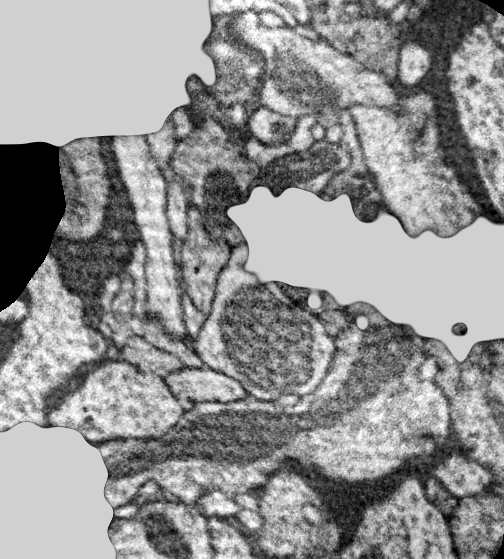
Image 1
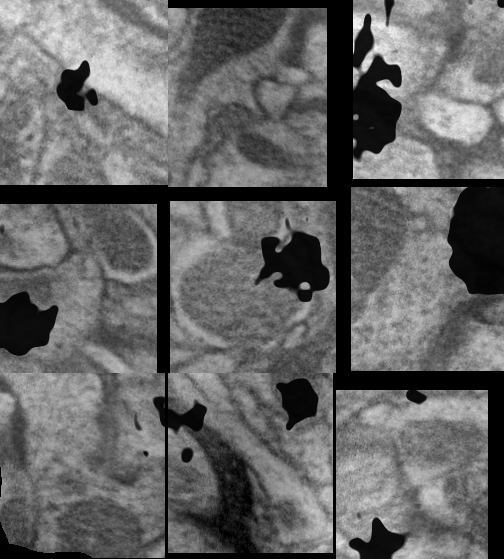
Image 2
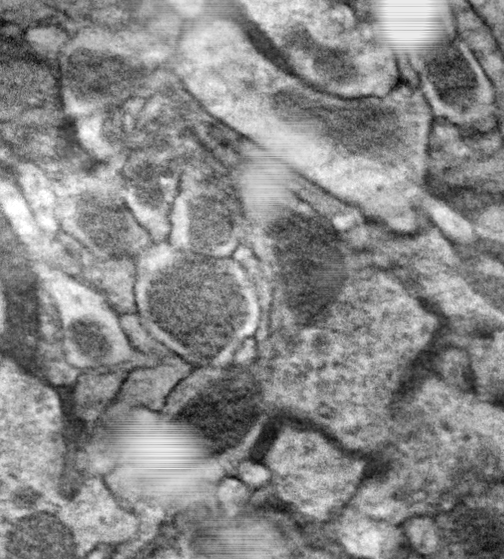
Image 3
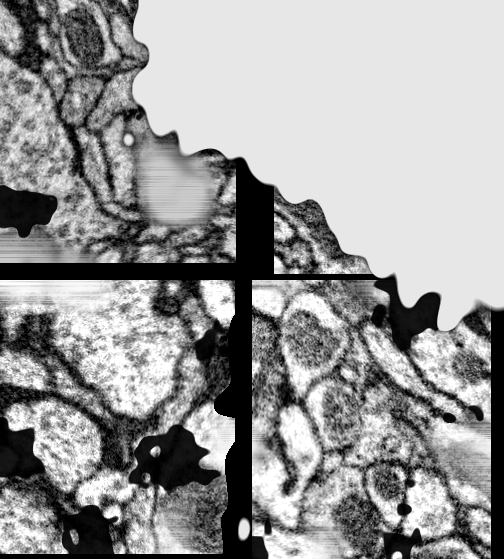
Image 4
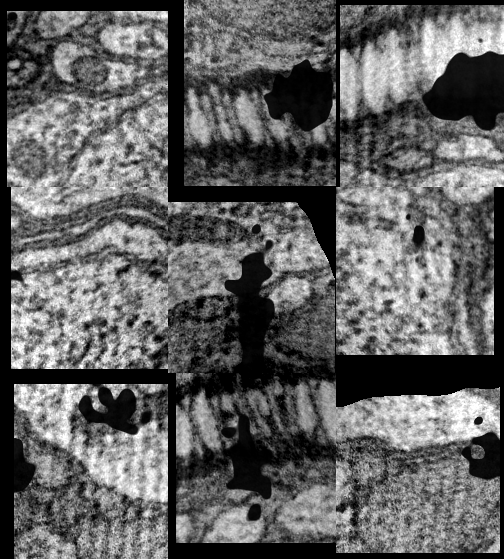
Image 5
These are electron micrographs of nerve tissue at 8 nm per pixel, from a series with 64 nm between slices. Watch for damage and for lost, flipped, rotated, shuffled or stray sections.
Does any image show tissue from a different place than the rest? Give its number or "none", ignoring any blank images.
5

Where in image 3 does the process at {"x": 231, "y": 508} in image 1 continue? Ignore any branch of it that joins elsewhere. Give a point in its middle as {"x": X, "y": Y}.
{"x": 232, "y": 494}

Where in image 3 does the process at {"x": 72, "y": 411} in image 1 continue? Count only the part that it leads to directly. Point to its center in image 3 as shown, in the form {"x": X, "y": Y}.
{"x": 100, "y": 440}

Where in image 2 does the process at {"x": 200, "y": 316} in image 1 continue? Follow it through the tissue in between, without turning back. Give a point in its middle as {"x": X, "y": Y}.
{"x": 328, "y": 494}

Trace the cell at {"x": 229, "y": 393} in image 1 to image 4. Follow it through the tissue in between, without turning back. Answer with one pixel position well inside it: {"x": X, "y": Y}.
{"x": 125, "y": 90}

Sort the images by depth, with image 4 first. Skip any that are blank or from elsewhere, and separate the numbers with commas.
4, 3, 2, 1

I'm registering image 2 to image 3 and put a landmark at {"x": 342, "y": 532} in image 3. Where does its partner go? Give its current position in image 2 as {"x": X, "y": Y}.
{"x": 428, "y": 118}

